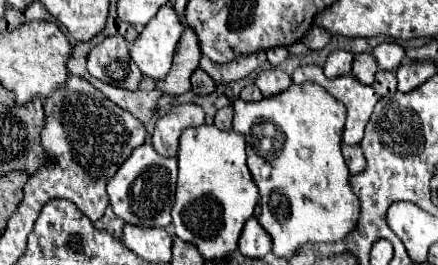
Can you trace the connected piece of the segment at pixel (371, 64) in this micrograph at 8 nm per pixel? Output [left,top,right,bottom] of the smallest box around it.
[352,53,378,85]

